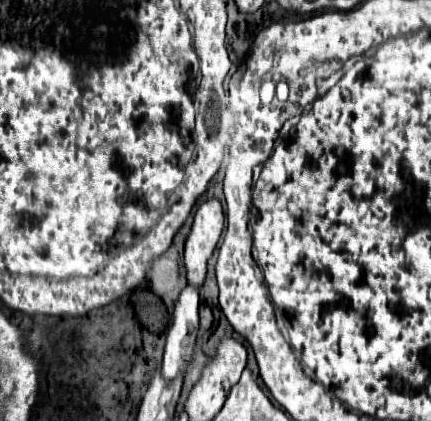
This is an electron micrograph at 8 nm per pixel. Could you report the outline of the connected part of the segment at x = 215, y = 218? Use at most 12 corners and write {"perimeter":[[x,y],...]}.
{"perimeter":[[216,198],[194,214],[184,248],[188,284],[200,288],[224,228]]}

